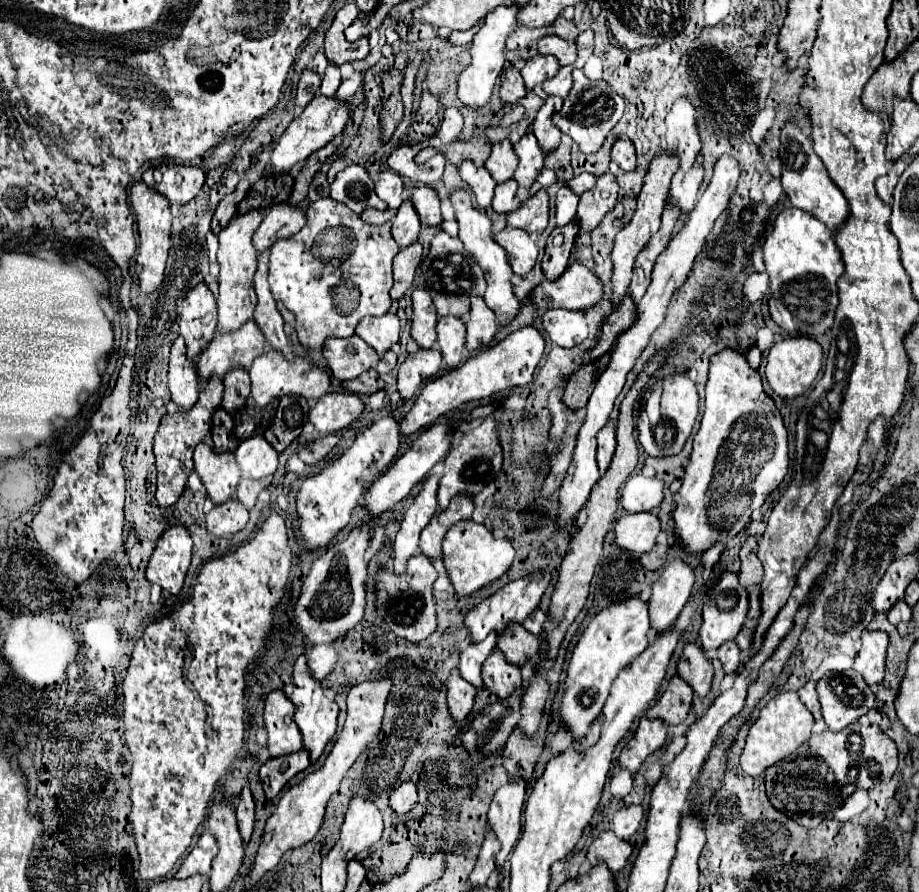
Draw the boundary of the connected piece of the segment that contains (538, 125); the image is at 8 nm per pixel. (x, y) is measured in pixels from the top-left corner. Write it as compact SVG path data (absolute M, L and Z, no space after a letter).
M548 96L544 106L538 110L538 116L532 122L532 132L538 138L540 148L544 148L544 152L552 152L554 148L558 148L560 144L560 128L552 124L552 116L554 112L558 112L562 106L562 98L558 96Z

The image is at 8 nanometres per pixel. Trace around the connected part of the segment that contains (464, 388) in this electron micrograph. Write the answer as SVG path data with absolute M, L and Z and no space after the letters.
M528 326L528 328L516 330L514 334L506 336L502 342L490 346L488 350L484 350L472 358L468 358L460 368L448 370L446 374L430 380L422 388L412 410L400 422L402 434L410 436L410 434L418 432L420 428L436 422L438 416L444 416L444 414L460 408L462 404L486 400L486 398L490 398L498 392L510 390L514 386L528 386L532 382L534 370L536 370L542 354L544 354L544 338L536 328Z

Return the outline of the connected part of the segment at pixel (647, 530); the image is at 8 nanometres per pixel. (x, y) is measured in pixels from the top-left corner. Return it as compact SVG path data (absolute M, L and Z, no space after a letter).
M636 512L618 518L614 526L616 538L614 542L630 552L644 554L656 546L656 538L660 534L660 518L658 512Z

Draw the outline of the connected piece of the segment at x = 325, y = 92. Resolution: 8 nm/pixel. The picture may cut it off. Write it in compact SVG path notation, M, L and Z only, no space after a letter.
M328 64L326 72L324 72L324 78L322 78L322 86L318 90L320 96L326 96L326 98L334 98L336 96L336 90L340 86L340 70L332 64Z

